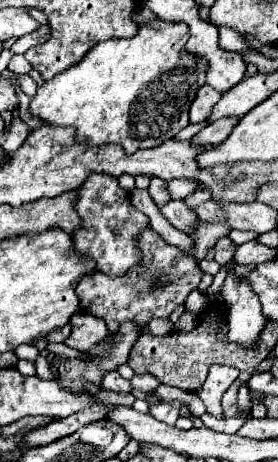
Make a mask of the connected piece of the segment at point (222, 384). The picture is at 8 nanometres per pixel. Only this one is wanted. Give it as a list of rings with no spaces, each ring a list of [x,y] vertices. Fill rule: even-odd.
[[[213,365],[203,387],[197,391],[201,401],[207,407],[207,413],[221,419],[221,397],[229,389],[229,385],[237,379],[239,369],[225,367],[225,365]]]

